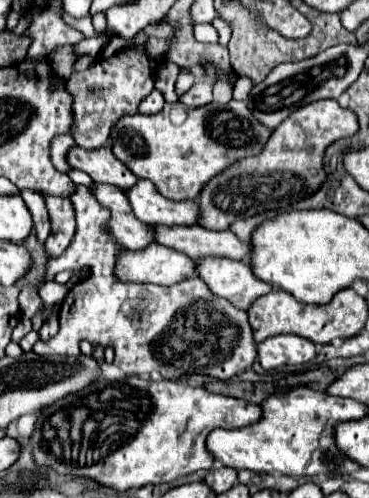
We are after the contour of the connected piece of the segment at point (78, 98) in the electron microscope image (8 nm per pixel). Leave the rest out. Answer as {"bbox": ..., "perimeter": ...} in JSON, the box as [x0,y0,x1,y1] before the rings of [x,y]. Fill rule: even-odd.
{"bbox":[67,21,173,149],"perimeter":[[[159,21],[145,31],[141,31],[129,49],[119,49],[115,39],[109,43],[107,53],[101,53],[97,61],[79,73],[73,73],[67,81],[67,91],[73,95],[73,139],[83,149],[97,149],[107,143],[109,131],[117,119],[123,115],[135,115],[139,103],[153,91],[155,71],[165,59],[169,39],[173,37],[173,27]],[[109,55],[109,57],[107,57]],[[151,57],[151,59],[149,59]]]}

